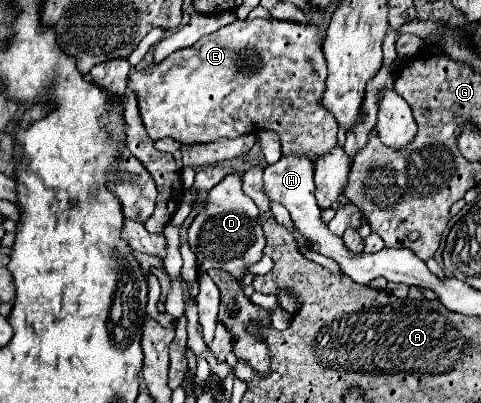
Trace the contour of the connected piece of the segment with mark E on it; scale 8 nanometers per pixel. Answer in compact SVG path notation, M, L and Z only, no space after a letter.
M256 18L236 20L202 36L194 46L172 52L164 62L132 72L128 90L136 94L144 128L154 142L172 138L182 144L198 144L218 138L238 138L258 130L274 130L280 136L282 154L298 152L316 160L322 152L334 148L338 132L334 116L322 106L326 76L326 60L316 26Z

